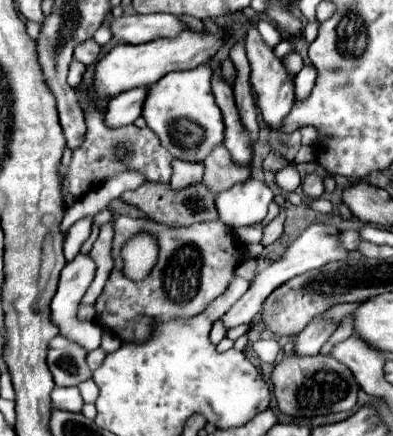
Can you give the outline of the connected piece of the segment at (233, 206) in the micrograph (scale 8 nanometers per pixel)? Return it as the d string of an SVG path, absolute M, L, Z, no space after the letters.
M253 177L245 183L237 183L227 191L221 191L215 199L219 219L229 227L247 227L261 223L267 215L267 207L273 201L273 191Z

